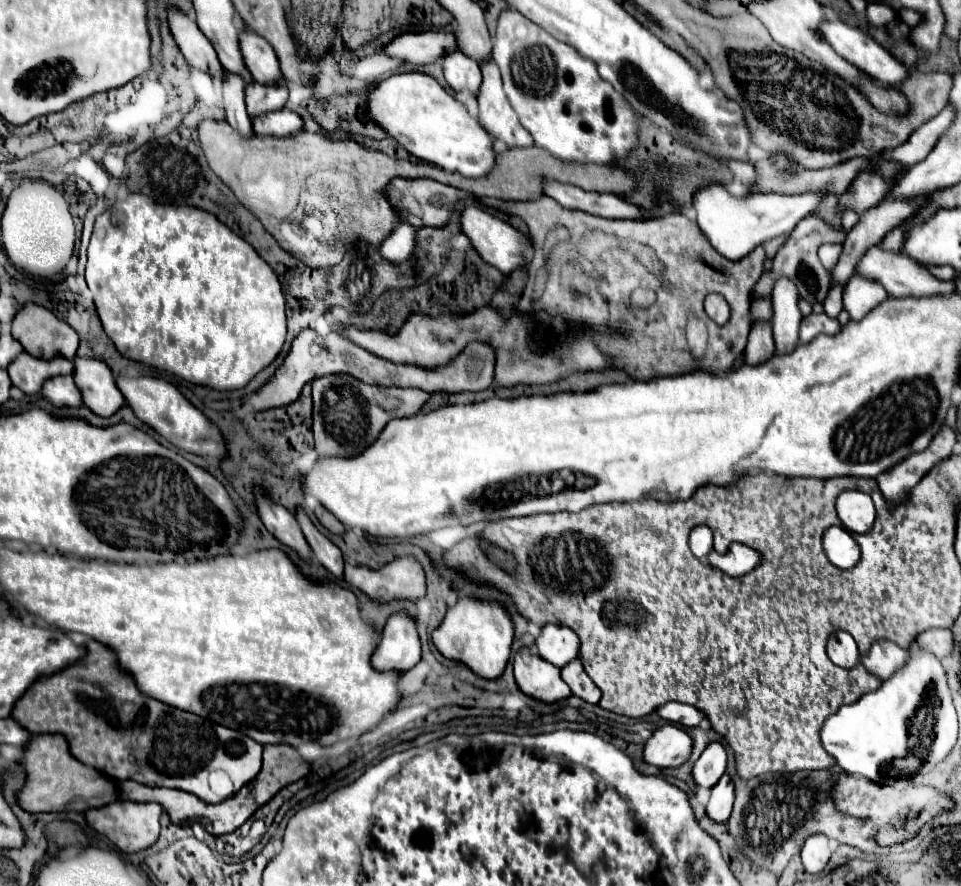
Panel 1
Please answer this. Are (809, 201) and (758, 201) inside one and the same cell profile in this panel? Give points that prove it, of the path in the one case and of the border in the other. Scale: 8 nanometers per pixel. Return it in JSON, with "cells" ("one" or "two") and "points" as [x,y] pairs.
{"cells":"one","points":[[784,204]]}

